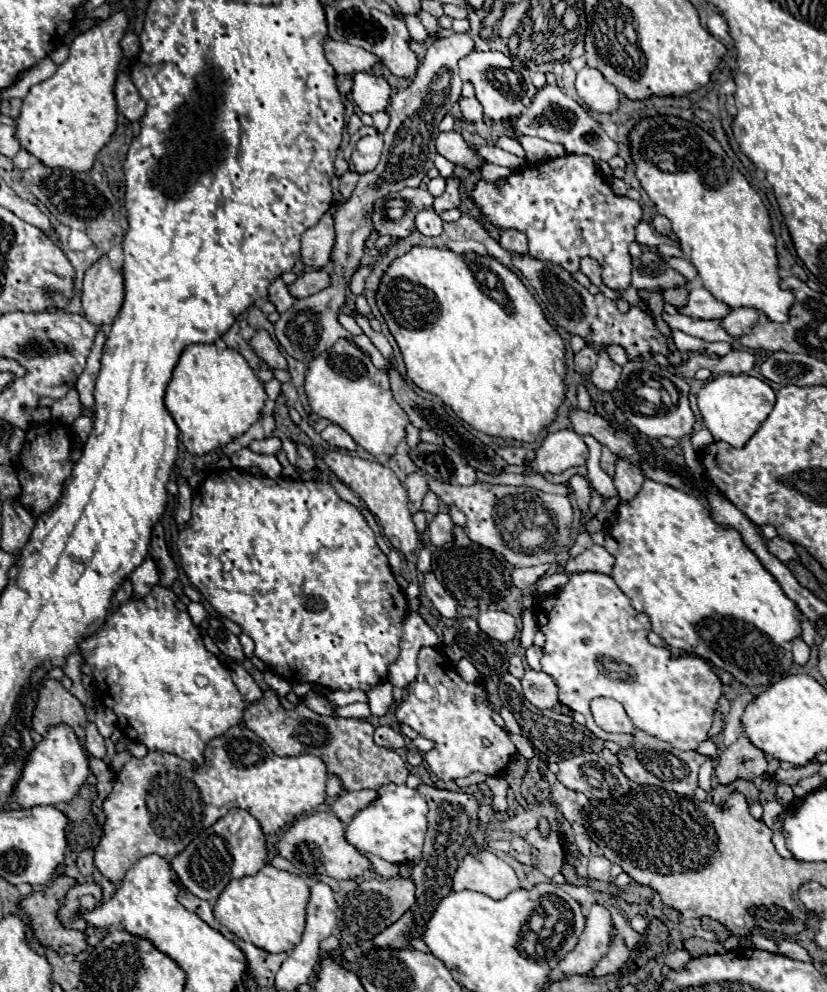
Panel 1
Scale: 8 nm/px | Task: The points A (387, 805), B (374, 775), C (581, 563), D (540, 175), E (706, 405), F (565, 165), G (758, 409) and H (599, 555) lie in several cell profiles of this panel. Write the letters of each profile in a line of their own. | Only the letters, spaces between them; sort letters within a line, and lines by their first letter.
A
B
C H
D F
E G

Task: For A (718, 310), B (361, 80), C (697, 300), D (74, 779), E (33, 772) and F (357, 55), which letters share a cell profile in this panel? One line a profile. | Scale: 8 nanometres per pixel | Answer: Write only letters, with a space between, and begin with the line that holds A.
A C
B
D E
F

